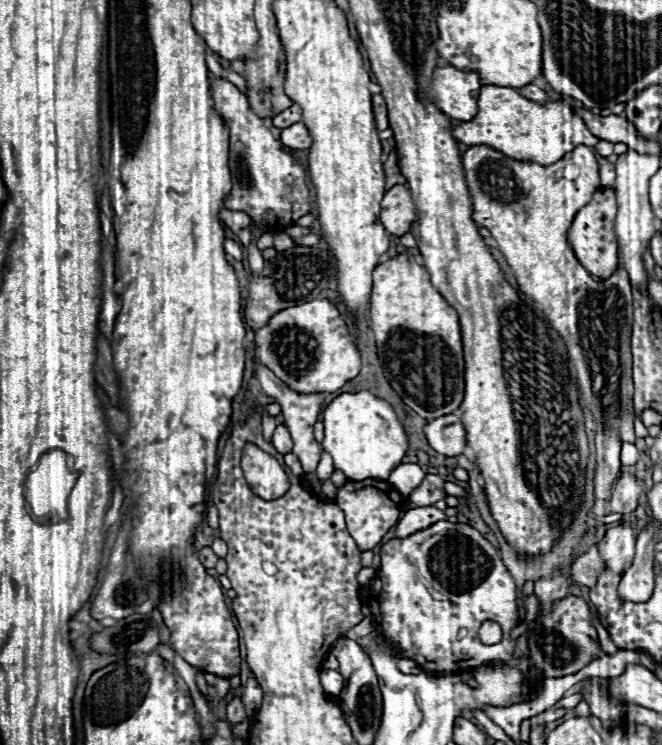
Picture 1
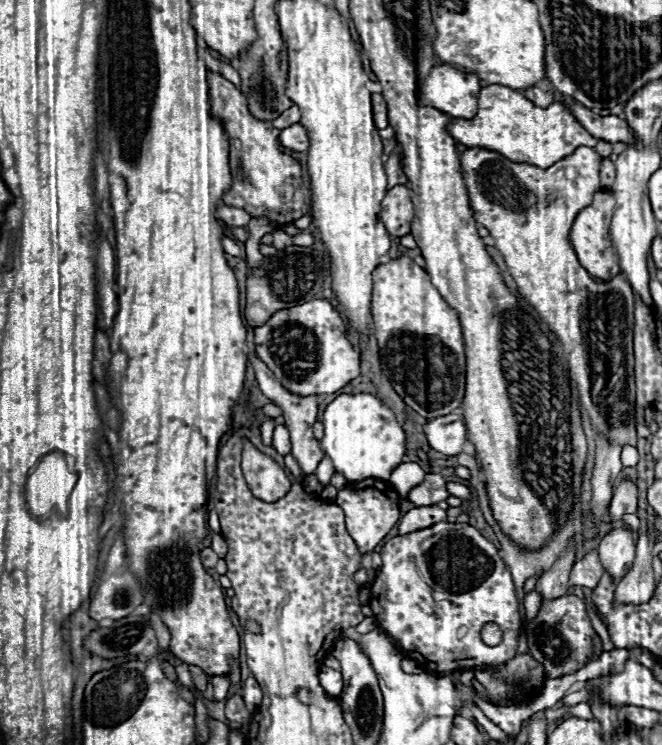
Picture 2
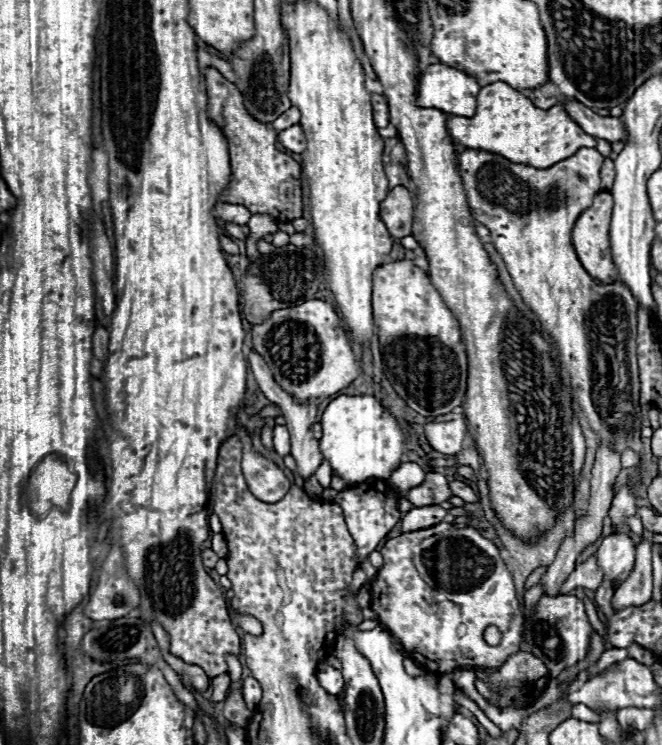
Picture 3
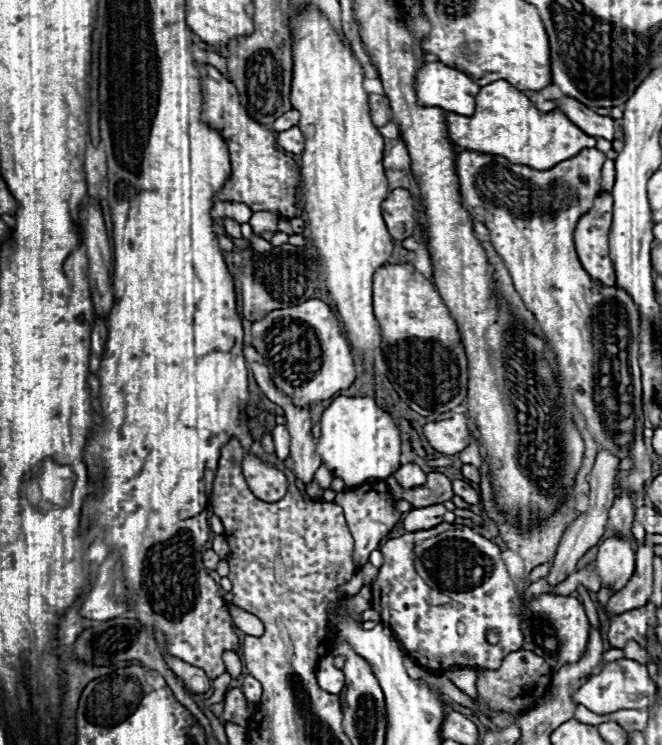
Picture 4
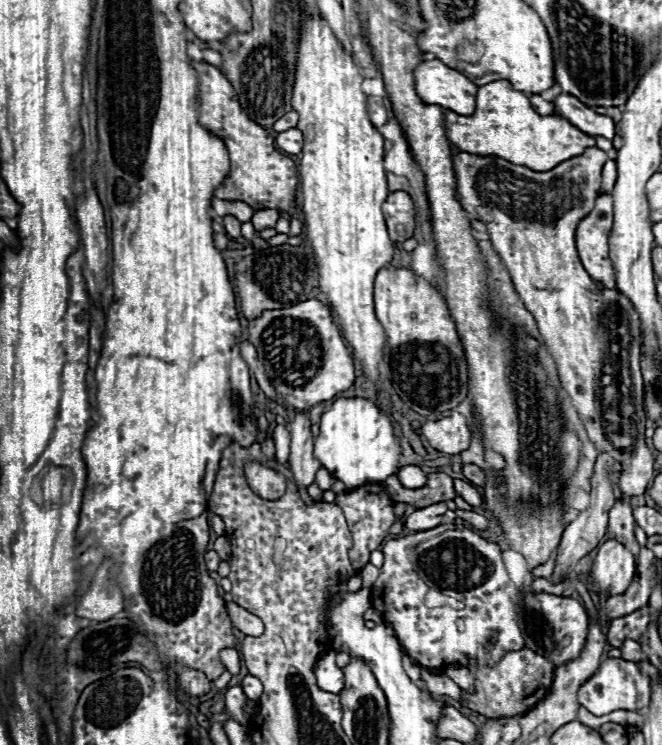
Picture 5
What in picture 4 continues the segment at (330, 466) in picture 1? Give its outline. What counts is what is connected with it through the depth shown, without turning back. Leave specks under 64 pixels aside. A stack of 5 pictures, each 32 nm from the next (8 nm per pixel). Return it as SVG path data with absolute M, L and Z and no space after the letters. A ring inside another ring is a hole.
M322 464L322 466L320 466L320 468L318 468L316 471L314 478L320 487L326 490L331 486L333 475L327 466L325 464Z

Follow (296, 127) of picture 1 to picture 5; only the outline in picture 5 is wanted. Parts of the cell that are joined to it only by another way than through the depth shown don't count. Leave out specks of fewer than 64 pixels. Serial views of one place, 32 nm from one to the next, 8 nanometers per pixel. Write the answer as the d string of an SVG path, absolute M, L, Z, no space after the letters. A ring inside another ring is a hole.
M290 128L286 132L280 132L276 134L276 146L282 150L282 152L288 152L288 154L298 154L302 150L302 134L298 128Z

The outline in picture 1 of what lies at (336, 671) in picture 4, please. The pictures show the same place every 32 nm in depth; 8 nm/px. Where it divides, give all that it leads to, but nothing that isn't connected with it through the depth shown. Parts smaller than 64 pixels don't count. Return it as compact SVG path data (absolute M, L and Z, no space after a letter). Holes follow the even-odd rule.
M322 668L322 674L320 674L320 682L324 686L324 692L330 694L330 696L338 696L344 688L344 678L340 676L338 670L328 670L328 668Z

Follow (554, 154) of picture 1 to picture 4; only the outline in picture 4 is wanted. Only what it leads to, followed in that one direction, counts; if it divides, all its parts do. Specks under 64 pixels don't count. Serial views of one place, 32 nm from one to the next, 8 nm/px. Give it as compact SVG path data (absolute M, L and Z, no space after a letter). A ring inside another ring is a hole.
M504 80L480 88L476 94L476 112L472 116L446 112L446 118L448 136L462 150L504 156L512 164L530 166L534 170L550 170L552 166L580 154L584 148L596 146L596 138L584 134L578 126L572 126L560 110L552 110L550 114L538 112L520 90Z

